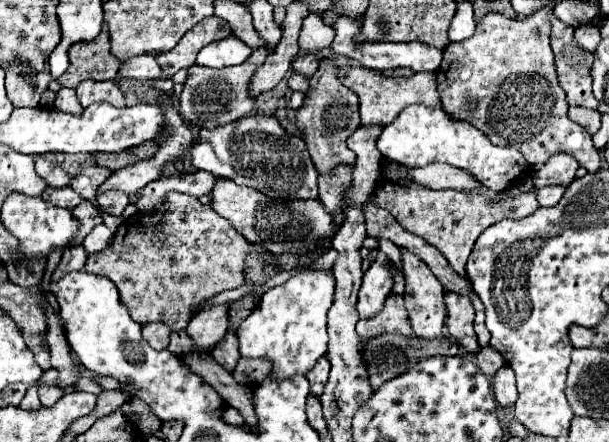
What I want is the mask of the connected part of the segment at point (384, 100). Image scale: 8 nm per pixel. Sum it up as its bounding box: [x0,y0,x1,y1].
[339,65,443,125]

